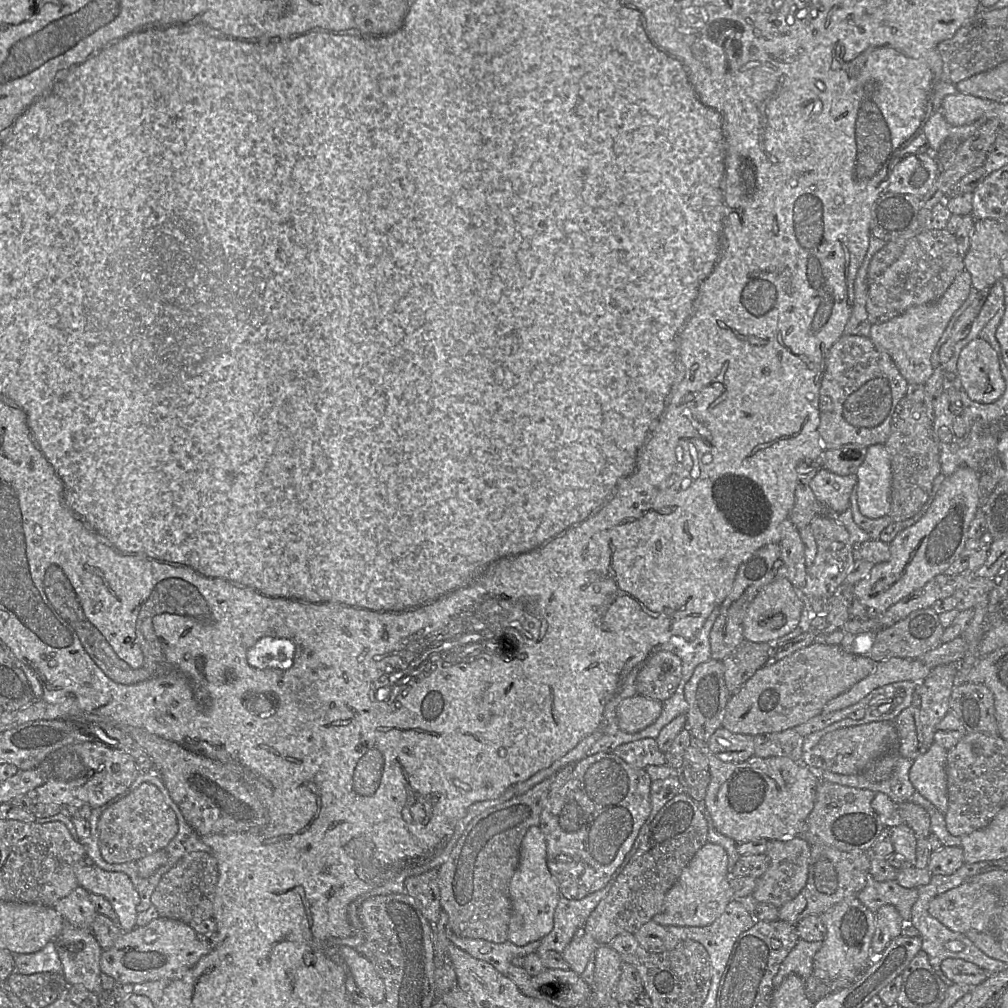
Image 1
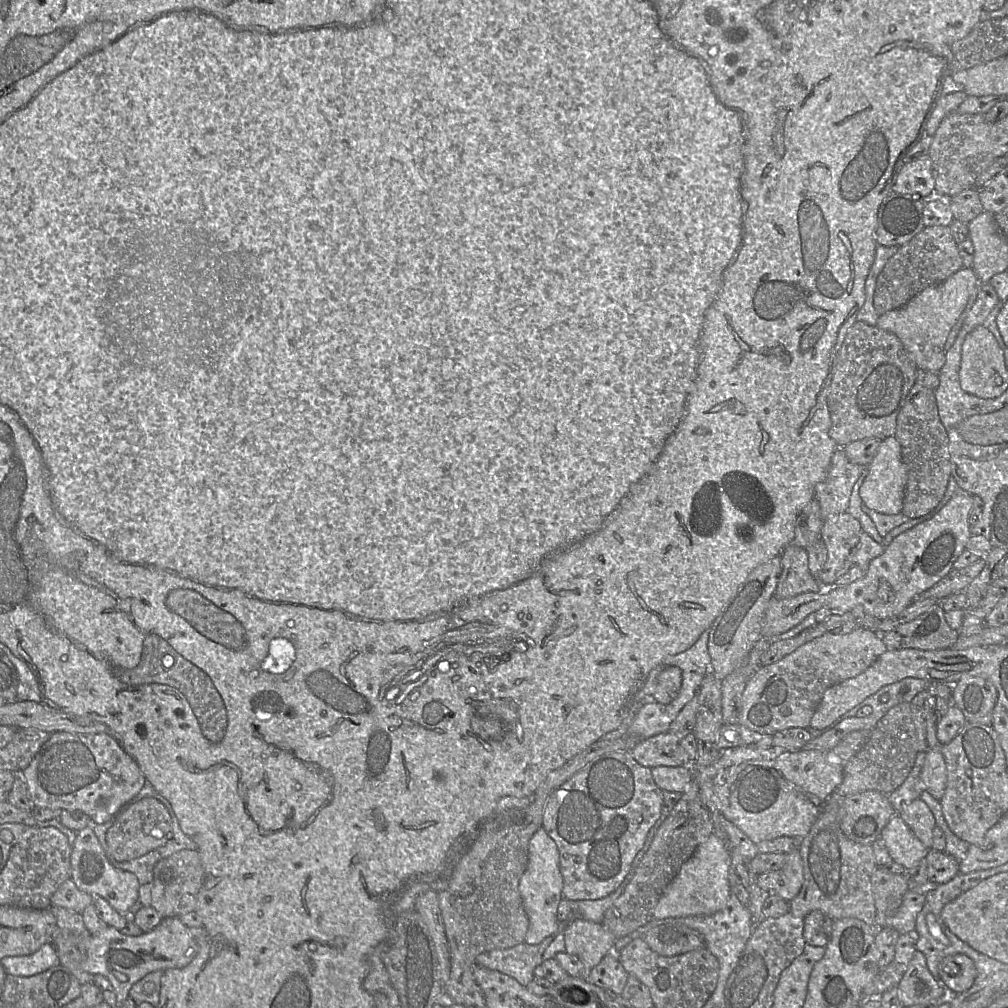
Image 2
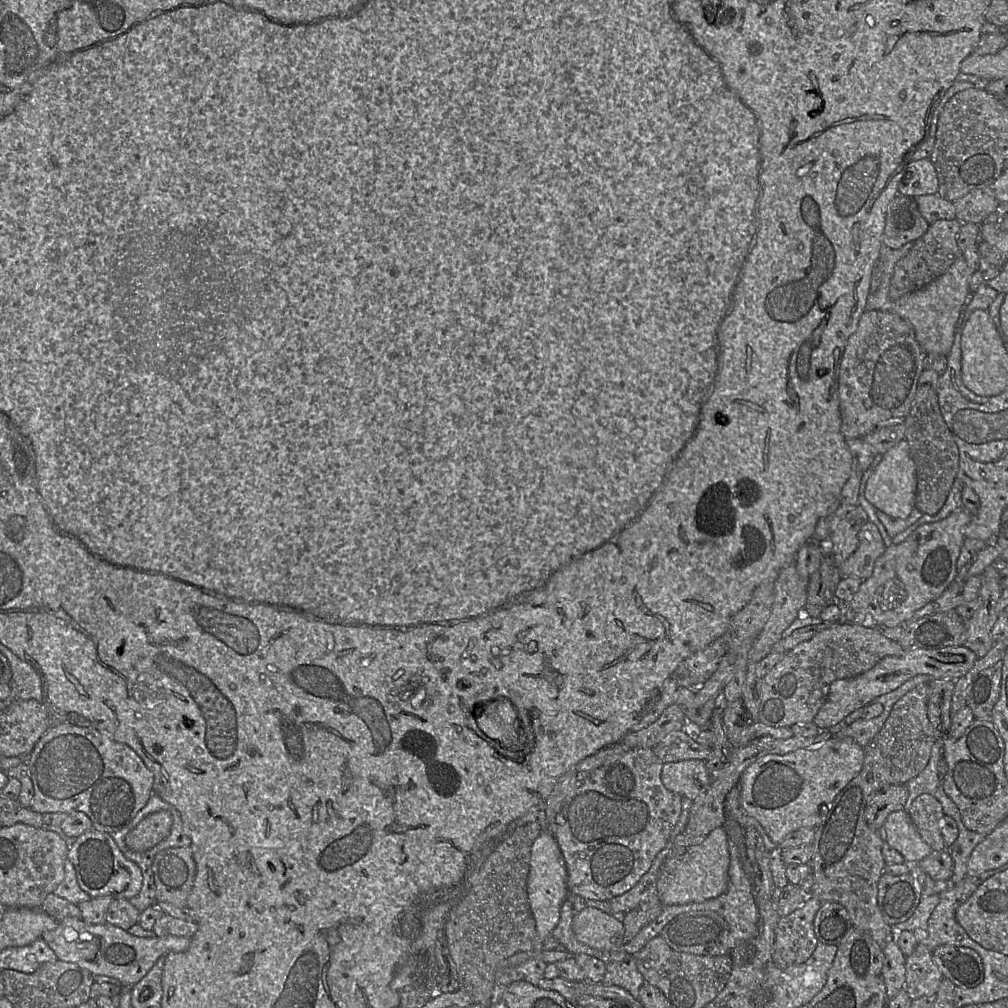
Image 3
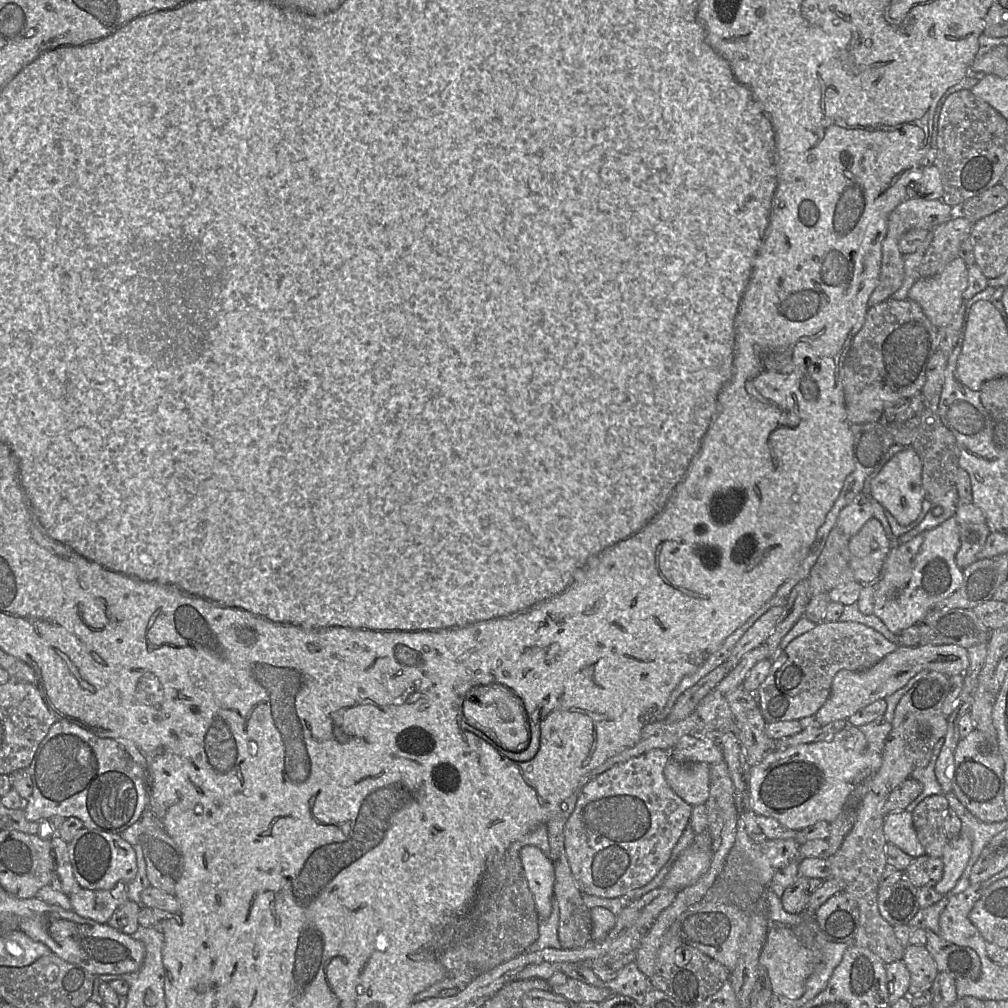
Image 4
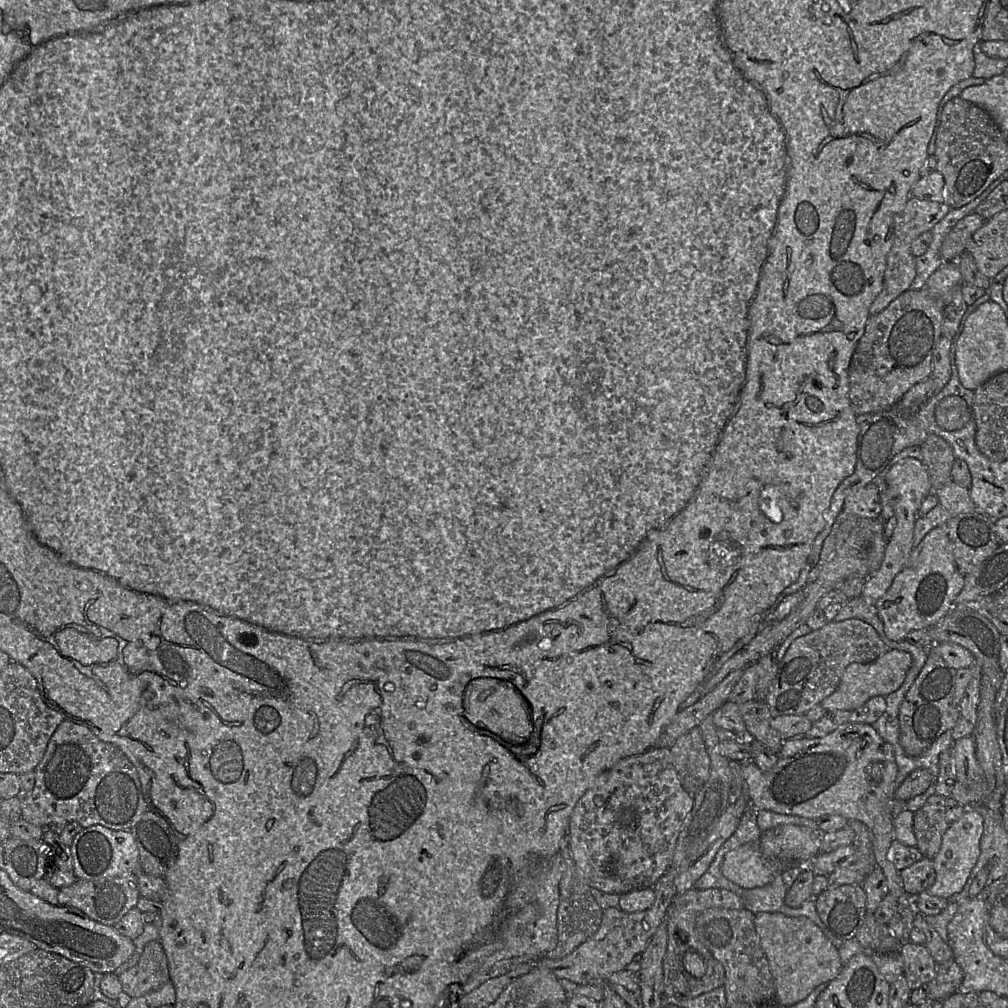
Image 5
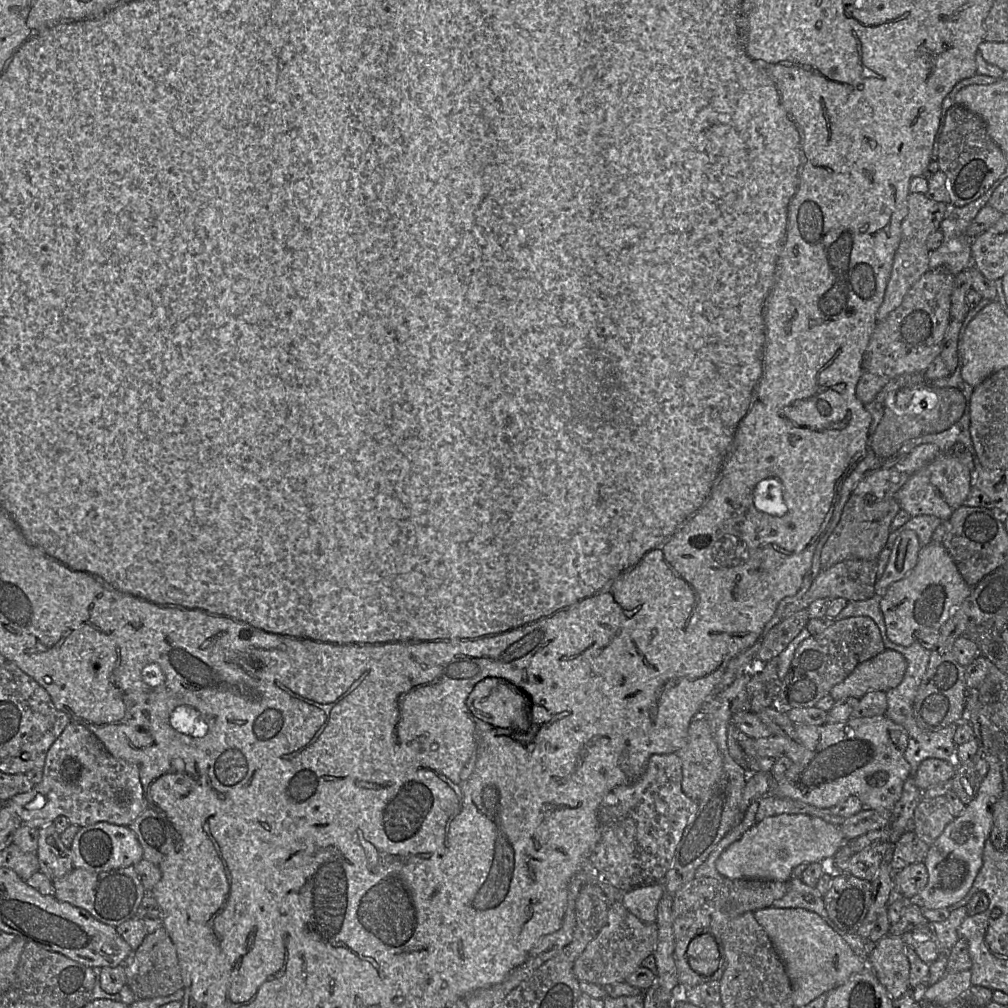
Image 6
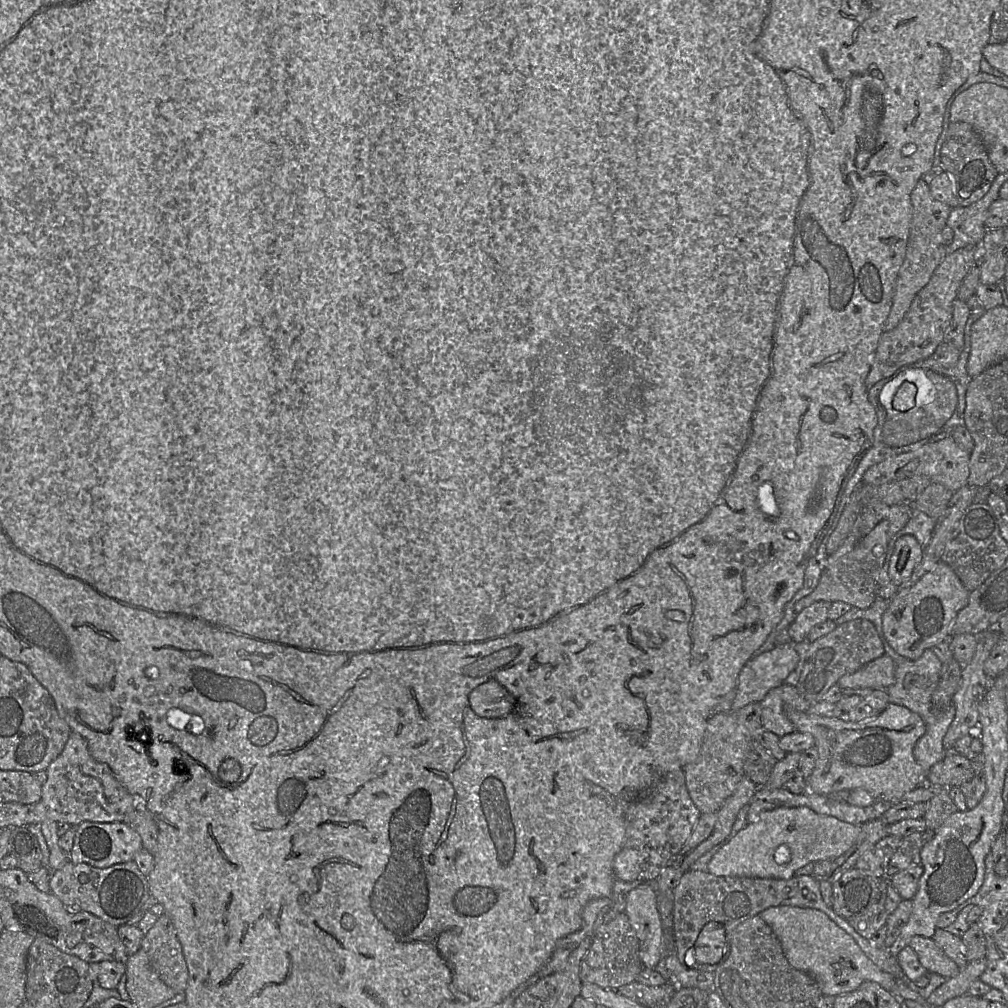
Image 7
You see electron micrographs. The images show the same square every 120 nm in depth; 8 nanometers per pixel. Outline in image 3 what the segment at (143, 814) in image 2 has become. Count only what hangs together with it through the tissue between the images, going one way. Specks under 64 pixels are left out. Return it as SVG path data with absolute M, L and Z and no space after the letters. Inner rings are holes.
M169 811L151 813L127 833L125 844L133 851L145 852L169 835L171 824Z

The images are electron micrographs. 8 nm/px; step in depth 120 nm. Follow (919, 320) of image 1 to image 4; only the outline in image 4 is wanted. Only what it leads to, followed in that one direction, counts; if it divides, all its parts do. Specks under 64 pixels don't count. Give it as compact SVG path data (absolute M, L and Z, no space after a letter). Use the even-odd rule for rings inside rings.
M958 256L942 272L931 277L919 278L908 291L908 299L917 302L921 306L924 314L936 328L946 326L952 321L964 301L963 292L968 286L967 273L966 263Z

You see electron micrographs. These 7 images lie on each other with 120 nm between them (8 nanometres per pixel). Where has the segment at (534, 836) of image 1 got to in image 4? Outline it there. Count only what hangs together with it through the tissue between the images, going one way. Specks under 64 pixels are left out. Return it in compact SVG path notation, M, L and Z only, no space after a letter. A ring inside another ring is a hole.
M536 846L521 850L521 861L529 889L533 895L539 920L547 919L552 910L555 872L551 859Z

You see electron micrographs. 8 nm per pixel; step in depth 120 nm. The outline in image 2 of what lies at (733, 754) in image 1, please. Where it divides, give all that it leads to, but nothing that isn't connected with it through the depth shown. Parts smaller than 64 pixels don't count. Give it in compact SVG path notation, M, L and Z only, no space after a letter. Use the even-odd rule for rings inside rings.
M740 724L734 725L722 725L719 733L718 746L722 750L720 756L726 750L726 748L732 747L748 747L748 748L770 748L772 747L773 735L771 734L762 734L755 732L745 726Z

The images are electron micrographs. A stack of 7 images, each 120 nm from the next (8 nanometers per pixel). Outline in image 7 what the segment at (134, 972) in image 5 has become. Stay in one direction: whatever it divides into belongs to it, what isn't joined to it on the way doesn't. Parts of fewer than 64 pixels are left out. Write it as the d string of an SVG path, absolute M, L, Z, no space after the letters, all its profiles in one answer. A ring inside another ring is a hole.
M167 914L159 916L153 927L144 934L141 948L158 977L176 993L185 993L188 968L175 927Z

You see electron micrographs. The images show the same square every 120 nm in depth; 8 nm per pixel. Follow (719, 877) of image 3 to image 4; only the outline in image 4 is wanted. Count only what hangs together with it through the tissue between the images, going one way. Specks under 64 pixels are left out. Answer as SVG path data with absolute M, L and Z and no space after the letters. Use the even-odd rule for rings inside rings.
M692 843L673 863L662 887L679 892L693 885L709 870L711 860L712 844L708 849L701 849Z

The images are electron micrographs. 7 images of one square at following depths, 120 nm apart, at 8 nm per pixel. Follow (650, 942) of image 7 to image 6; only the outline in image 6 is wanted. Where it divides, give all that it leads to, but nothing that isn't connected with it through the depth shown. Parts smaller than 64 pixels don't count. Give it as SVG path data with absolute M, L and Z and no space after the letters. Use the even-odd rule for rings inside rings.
M661 883L637 887L624 893L622 905L645 923L655 923L657 907L665 893Z

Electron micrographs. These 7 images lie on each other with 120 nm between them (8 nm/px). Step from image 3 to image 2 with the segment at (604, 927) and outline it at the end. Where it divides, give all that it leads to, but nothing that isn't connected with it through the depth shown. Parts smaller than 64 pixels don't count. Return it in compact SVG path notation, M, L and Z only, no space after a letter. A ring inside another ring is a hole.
M582 918L575 919L563 928L565 953L579 958L593 968L614 951L616 938L601 923Z

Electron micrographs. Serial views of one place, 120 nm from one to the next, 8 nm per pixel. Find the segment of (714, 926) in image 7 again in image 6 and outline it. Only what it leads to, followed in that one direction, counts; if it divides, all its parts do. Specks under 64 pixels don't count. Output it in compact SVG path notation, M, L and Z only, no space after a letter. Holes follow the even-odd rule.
M702 934L692 939L686 956L690 967L700 975L711 976L718 969L719 947L715 938L710 934Z

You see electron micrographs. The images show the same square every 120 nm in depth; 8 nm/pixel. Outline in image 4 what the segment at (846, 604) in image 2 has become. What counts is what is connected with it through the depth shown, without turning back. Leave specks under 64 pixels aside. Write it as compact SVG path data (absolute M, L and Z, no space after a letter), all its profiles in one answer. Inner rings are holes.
M955 516L937 527L924 531L911 541L895 544L884 561L875 584L874 610L894 634L916 625L933 606L953 594L961 585L963 570L956 564L960 548L959 524Z

